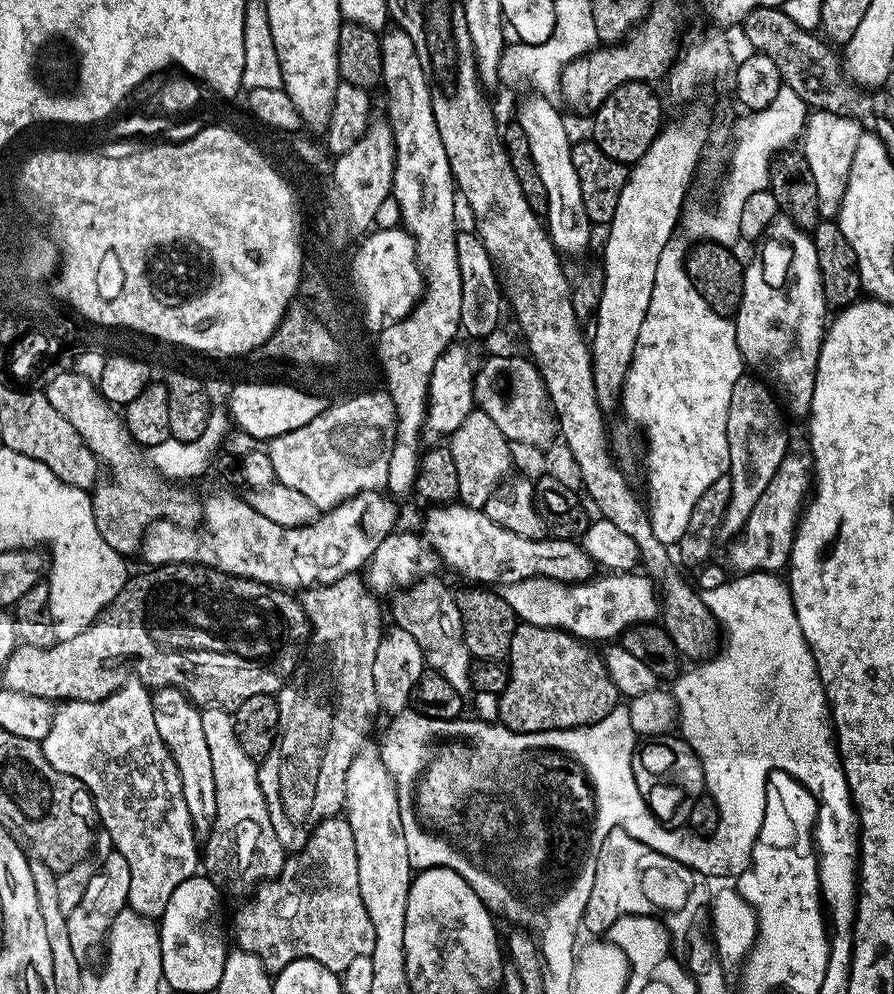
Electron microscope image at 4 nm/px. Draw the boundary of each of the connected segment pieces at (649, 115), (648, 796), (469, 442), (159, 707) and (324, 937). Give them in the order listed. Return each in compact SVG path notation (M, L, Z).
M627 80L626 83L624 83L622 86L618 86L617 88L615 88L615 90L606 97L603 106L596 109L594 113L594 119L596 119L596 121L594 121L592 124L592 132L590 132L590 136L591 139L596 141L596 145L602 150L602 152L607 156L609 156L610 158L614 158L615 160L617 160L618 162L622 162L623 164L633 166L634 164L639 162L639 159L642 158L644 154L646 154L646 152L650 149L651 143L654 142L656 136L660 134L662 125L665 123L666 120L666 118L664 118L665 101L662 99L662 96L661 96L662 101L660 101L659 94L656 93L655 90L652 88L655 87L653 87L651 83L642 80Z
M676 734L656 738L645 744L648 745L645 748L643 745L637 751L636 757L632 759L632 773L634 774L634 782L638 782L638 790L644 795L645 800L648 801L649 810L659 820L665 822L676 822L672 820L687 821L690 810L694 810L694 802L698 802L698 798L705 795L706 792L700 759L697 758L687 740Z
M474 410L466 418L466 422L462 422L462 426L452 432L450 447L454 466L458 470L459 503L468 508L483 509L505 477L513 471L513 445L504 437L502 430L498 430L498 425L490 419L490 414Z
M160 686L152 692L154 722L162 742L170 750L182 778L182 794L186 797L186 808L190 810L192 824L197 837L207 837L212 831L216 813L216 791L214 790L214 766L210 763L210 749L206 747L206 733L202 731L201 709L193 704L187 692L175 686Z
M343 815L331 816L317 824L306 846L285 859L279 876L265 880L248 899L243 901L245 904L241 906L236 921L230 924L231 931L232 928L236 931L234 944L258 957L269 974L281 972L295 960L322 962L322 966L331 972L342 974L354 958L372 955L374 922L370 922L370 914L362 902L362 890L358 890L358 854L354 846L354 830L350 830Z

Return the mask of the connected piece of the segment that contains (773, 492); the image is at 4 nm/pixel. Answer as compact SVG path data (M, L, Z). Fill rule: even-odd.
M789 450L782 458L777 473L766 487L766 492L750 513L744 531L731 541L732 549L728 552L727 567L733 573L775 572L779 573L787 565L788 555L796 537L796 525L806 504L806 497L813 483L812 461L807 451Z

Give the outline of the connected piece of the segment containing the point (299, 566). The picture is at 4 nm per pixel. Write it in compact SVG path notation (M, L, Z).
M383 491L362 492L359 496L343 500L336 508L327 509L323 515L303 528L283 528L278 526L278 522L270 522L270 518L262 518L258 510L248 505L247 499L240 497L239 500L228 492L216 492L208 501L203 501L203 523L199 530L183 528L168 519L156 520L149 524L147 532L144 533L142 557L144 556L145 562L148 563L145 565L148 566L199 564L205 568L217 568L218 571L231 576L256 580L259 584L271 584L285 590L307 590L332 584L349 574L359 573L367 565L374 550L378 550L378 546L391 536L397 527L396 508L391 502L393 503Z

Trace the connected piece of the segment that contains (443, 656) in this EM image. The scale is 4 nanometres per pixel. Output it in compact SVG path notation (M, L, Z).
M429 574L415 581L405 592L407 594L399 593L394 598L397 599L392 606L393 623L414 637L425 665L431 671L442 674L460 696L469 697L473 691L471 667L474 660L464 640L455 591L450 590L437 575Z

